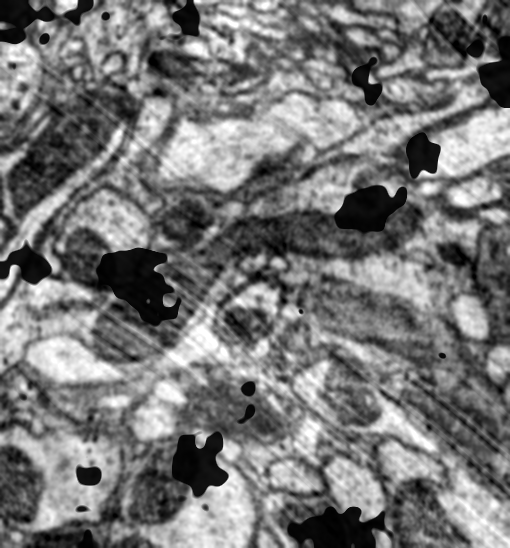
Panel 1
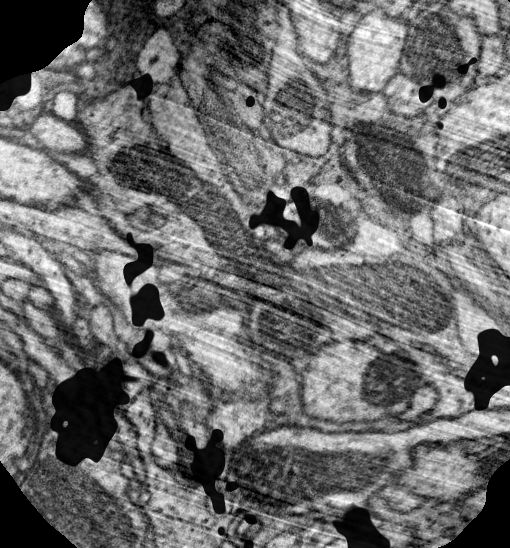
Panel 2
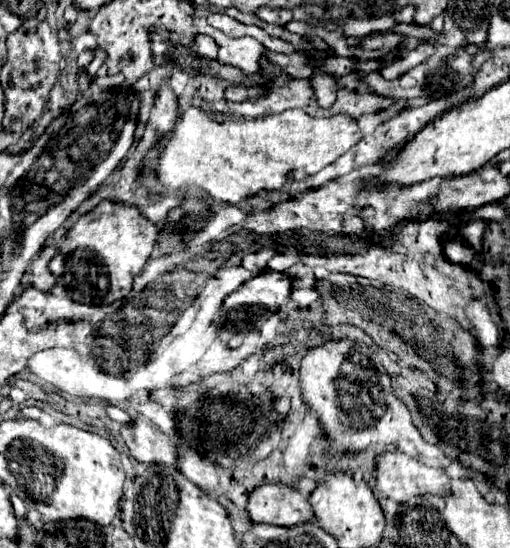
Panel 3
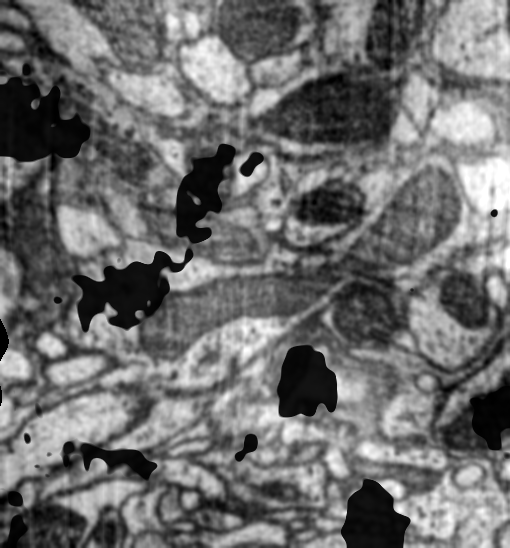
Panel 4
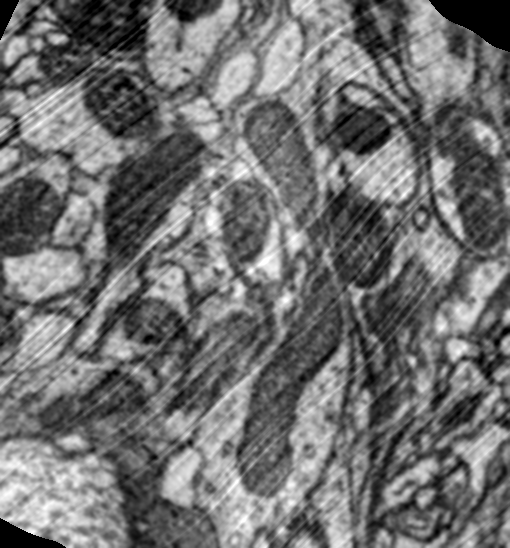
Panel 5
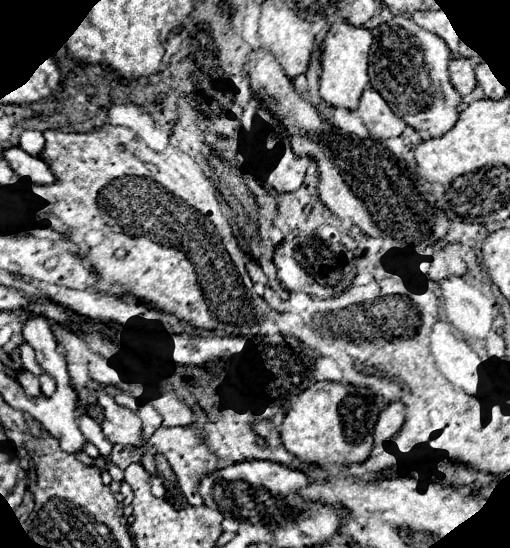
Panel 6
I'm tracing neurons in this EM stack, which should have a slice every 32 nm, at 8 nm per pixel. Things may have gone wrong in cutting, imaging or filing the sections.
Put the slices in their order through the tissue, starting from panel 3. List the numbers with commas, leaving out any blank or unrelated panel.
3, 1, 2, 4, 5, 6

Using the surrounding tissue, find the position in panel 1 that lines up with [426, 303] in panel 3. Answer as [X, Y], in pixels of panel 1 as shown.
[415, 307]

